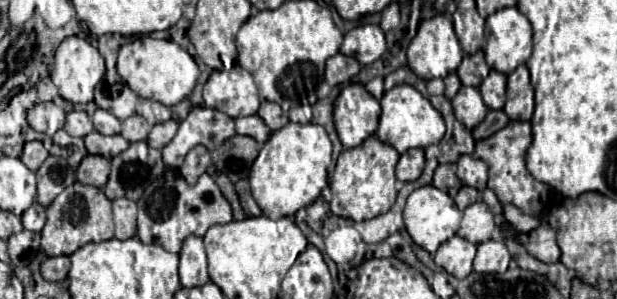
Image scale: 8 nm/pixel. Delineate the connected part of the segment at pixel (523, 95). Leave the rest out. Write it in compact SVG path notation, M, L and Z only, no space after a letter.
M521 64L513 74L507 76L507 102L503 110L511 120L531 120L533 106L535 104L529 70Z

